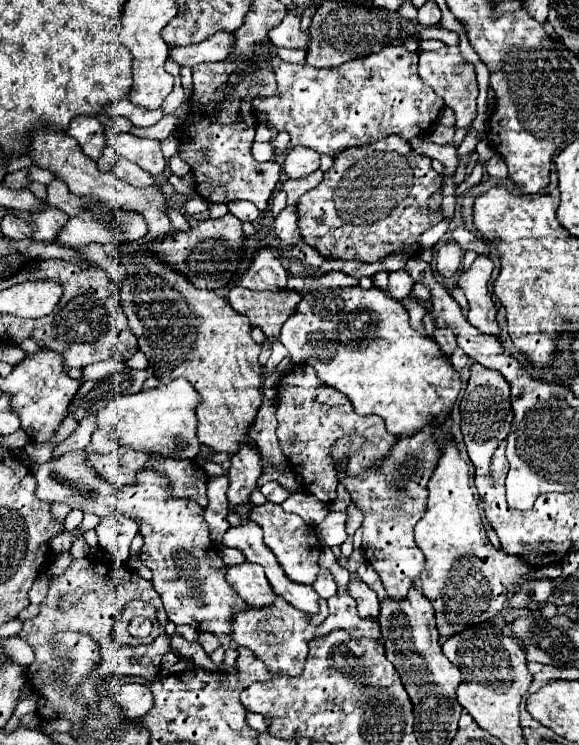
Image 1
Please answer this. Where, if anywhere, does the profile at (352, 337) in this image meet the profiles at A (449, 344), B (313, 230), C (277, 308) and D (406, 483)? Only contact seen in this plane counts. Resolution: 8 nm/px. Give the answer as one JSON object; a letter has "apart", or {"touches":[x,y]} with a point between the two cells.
{"A":{"touches":[439,346]},"B":"apart","C":{"touches":[282,325]},"D":{"touches":[416,432]}}

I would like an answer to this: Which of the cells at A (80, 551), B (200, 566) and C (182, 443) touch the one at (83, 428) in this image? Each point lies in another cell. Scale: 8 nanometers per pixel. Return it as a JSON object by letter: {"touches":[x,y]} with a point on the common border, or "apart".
{"A":"apart","B":{"touches":[69,452]},"C":{"touches":[95,420]}}

